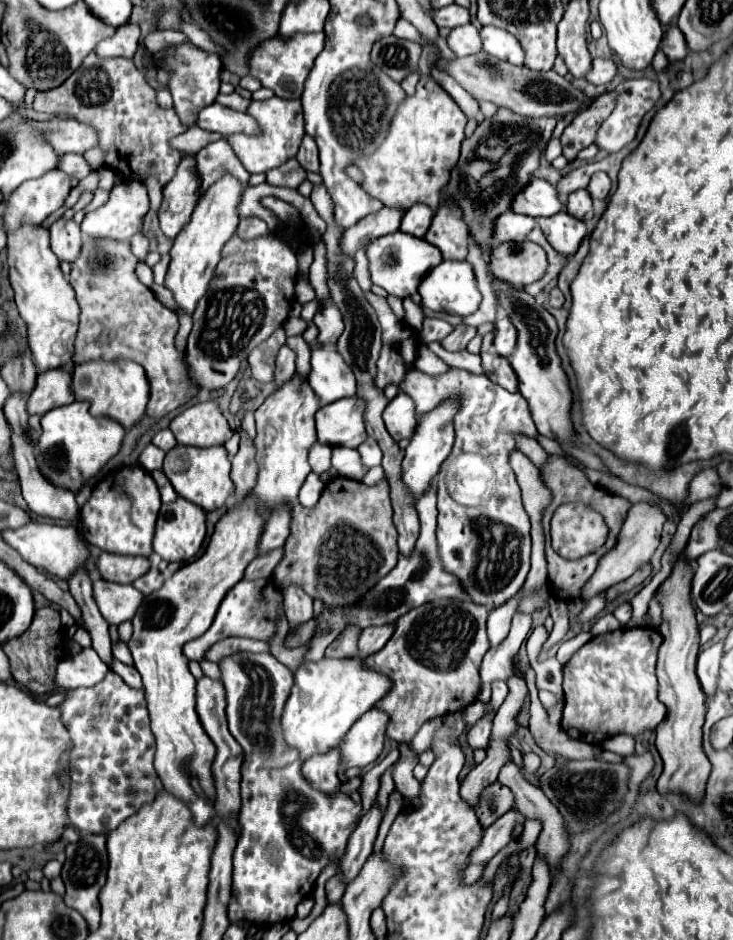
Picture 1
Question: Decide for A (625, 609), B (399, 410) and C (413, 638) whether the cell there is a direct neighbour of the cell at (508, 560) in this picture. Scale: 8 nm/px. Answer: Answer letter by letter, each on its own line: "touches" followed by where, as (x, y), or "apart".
A: apart
B: touches (412, 400)
C: touches (478, 604)

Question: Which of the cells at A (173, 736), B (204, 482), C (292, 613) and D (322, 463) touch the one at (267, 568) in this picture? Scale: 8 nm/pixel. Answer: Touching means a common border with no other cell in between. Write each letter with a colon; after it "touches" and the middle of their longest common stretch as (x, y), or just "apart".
A: touches (248, 565)
B: apart
C: apart
D: apart

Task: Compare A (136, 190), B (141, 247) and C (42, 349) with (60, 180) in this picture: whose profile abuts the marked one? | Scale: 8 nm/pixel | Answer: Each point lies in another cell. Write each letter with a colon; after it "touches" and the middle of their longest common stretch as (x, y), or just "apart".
A: apart
B: apart
C: touches (21, 225)

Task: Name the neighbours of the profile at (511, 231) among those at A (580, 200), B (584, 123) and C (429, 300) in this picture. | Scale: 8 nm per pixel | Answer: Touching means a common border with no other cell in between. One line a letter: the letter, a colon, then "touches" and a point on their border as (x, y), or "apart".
A: apart
B: apart
C: apart

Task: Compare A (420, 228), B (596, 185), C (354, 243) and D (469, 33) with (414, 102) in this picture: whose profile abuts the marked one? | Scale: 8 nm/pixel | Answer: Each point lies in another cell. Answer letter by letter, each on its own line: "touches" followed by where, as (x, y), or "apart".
A: touches (420, 202)
B: apart
C: touches (394, 207)
D: apart

